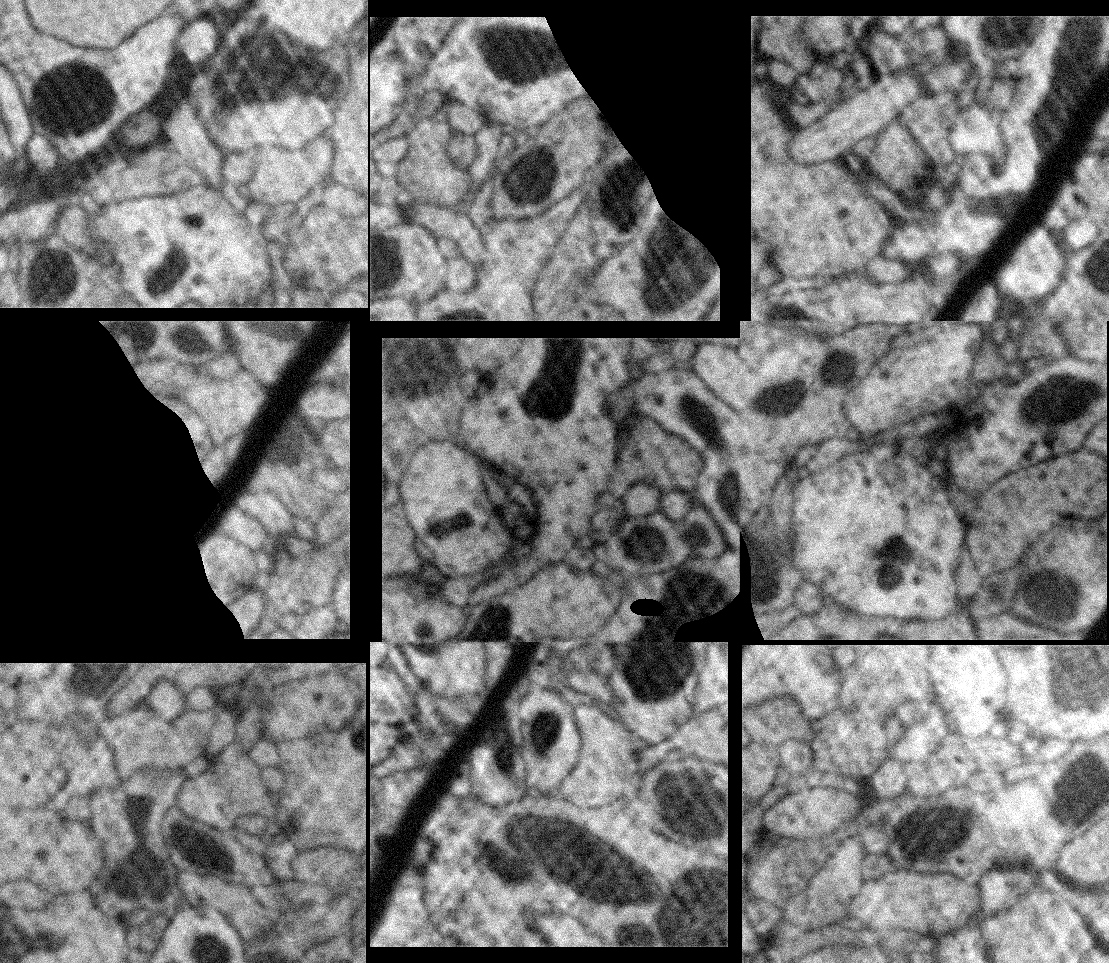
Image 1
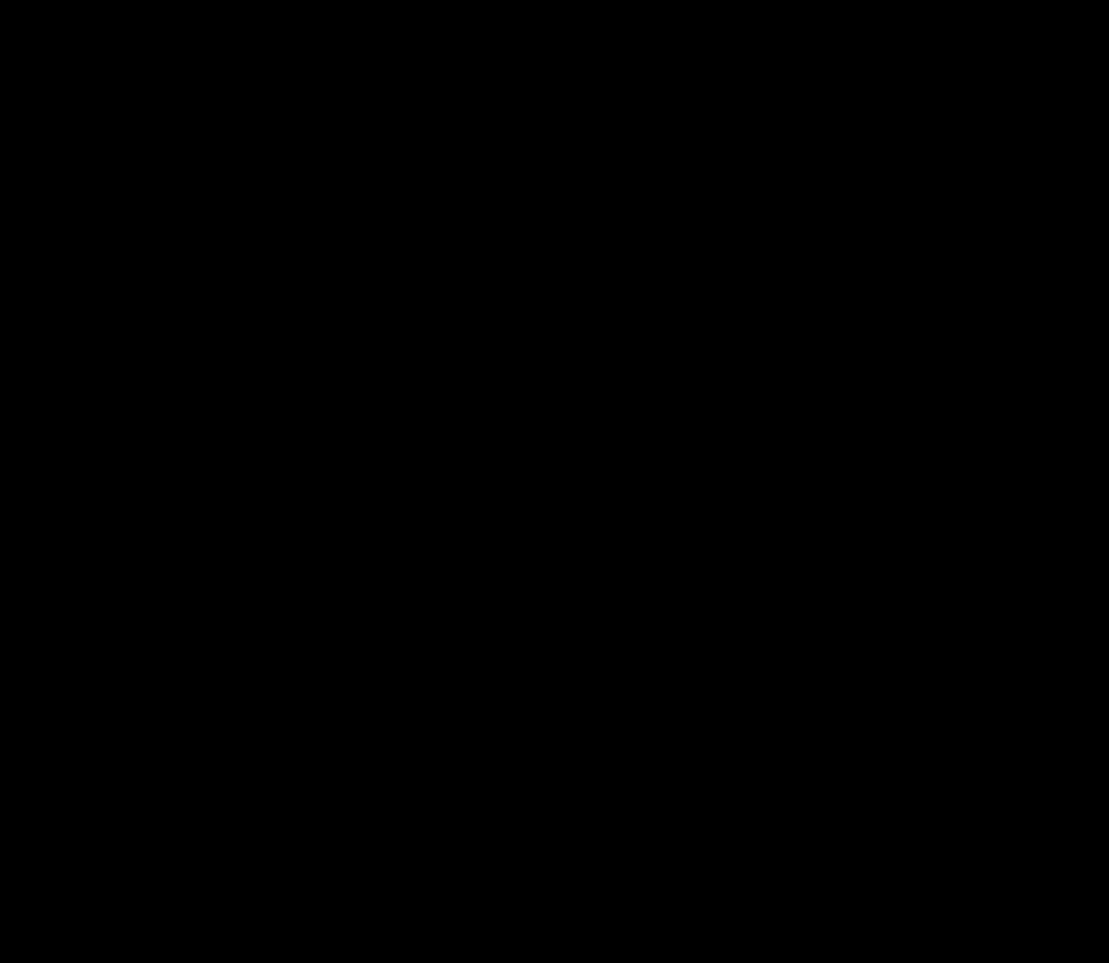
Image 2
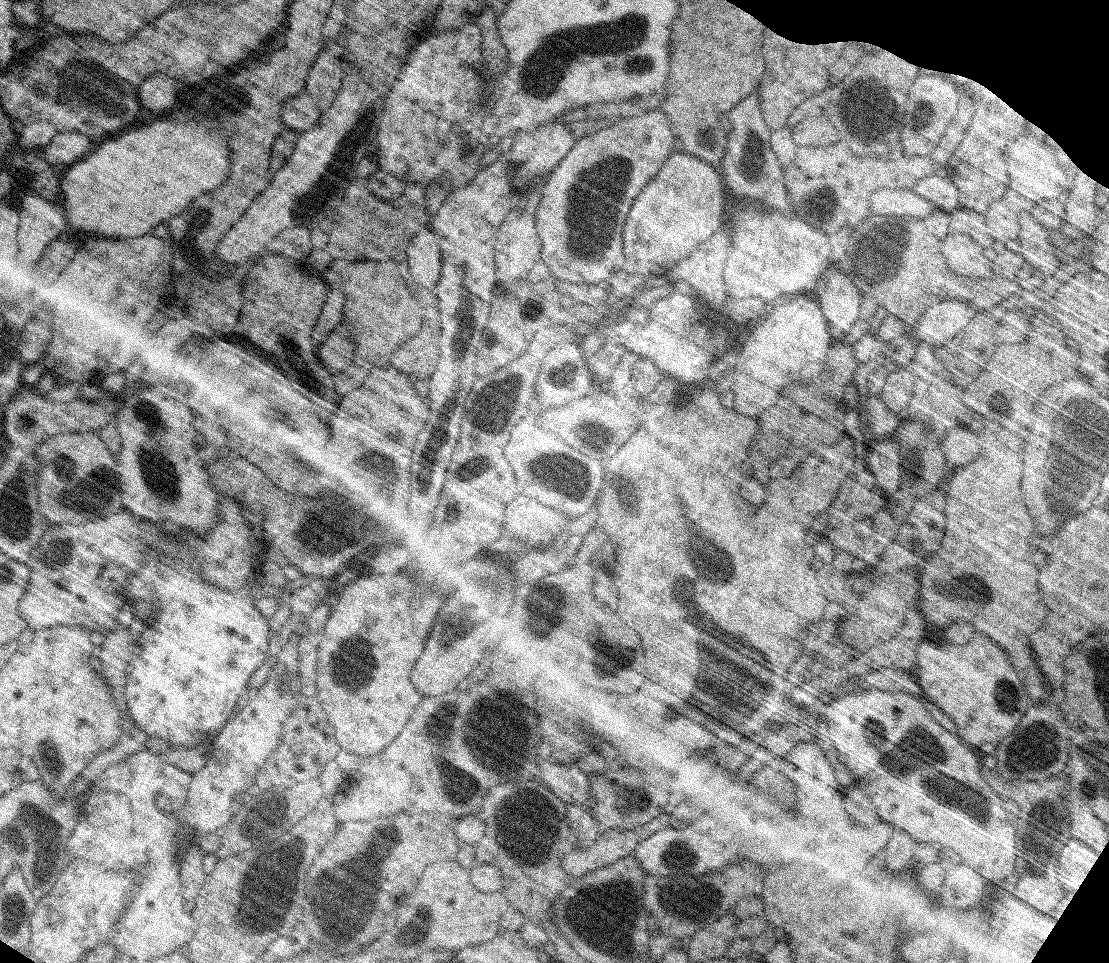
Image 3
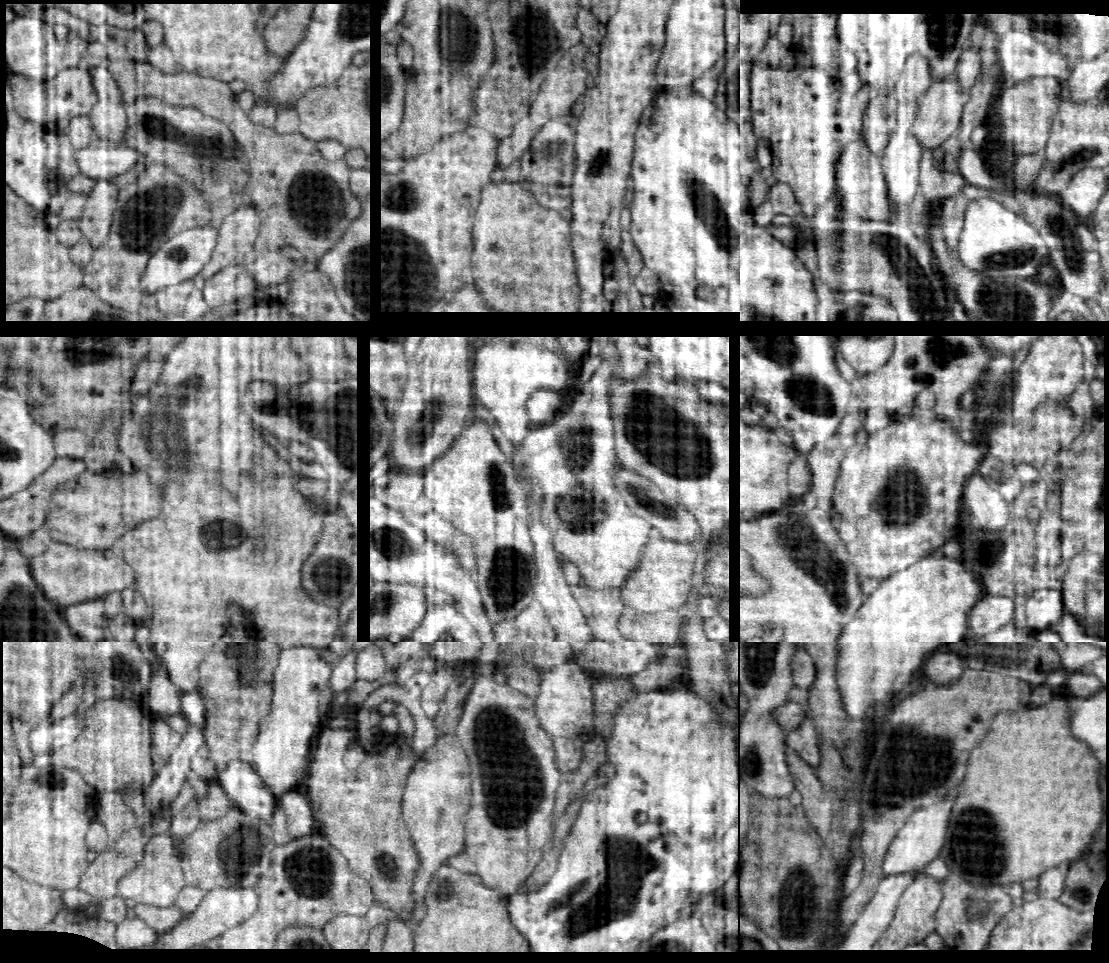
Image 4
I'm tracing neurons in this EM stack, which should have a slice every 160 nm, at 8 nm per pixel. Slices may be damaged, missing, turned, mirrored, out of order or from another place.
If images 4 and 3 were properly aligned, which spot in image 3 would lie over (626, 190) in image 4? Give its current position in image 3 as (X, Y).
(258, 695)

